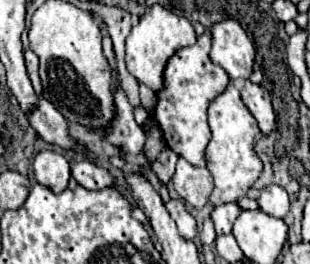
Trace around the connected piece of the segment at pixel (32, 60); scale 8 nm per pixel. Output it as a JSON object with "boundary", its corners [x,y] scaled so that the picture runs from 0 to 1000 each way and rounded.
{"boundary":[[[77,189],[77,220],[84,220],[84,258],[90,258],[90,288],[103,303],[103,326],[110,326],[116,356],[129,356],[135,318],[129,318],[129,288],[123,288],[123,212],[103,189]]]}

